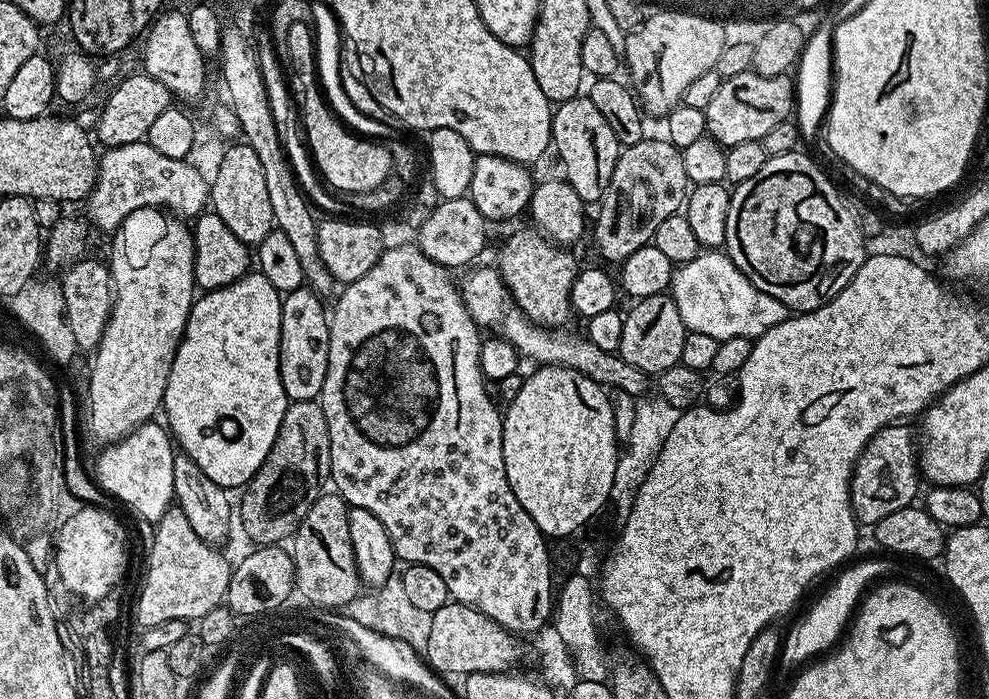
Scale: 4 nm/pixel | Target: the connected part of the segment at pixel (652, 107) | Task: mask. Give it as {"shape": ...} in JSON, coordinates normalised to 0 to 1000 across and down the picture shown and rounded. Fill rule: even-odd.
{"shape":[[[673,14],[658,19],[633,53],[629,79],[631,92],[637,103],[638,124],[655,166],[674,167],[691,144],[698,119],[710,104],[723,99],[726,82],[736,62],[735,39],[729,30],[696,17]]]}

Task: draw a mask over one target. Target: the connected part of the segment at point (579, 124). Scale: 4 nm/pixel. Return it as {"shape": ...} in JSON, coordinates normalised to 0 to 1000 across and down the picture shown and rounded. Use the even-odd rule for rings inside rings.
{"shape":[[[594,136],[567,147],[558,163],[558,206],[571,239],[570,256],[592,289],[606,288],[615,270],[629,210],[608,159]]]}

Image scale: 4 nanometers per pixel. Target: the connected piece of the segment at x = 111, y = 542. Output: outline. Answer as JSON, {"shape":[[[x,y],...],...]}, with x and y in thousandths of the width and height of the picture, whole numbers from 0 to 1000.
{"shape":[[[82,722],[71,741],[62,745],[55,767],[53,807],[64,838],[77,853],[87,858],[106,860],[117,838],[122,837],[122,827],[127,815],[123,808],[127,798],[127,758],[122,747],[111,734],[110,728],[99,722]]]}

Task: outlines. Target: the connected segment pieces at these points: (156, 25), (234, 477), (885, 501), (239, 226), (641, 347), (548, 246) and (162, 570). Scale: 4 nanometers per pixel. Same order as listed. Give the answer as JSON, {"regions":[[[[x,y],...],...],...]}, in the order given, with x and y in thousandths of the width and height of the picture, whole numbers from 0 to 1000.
{"regions":[[[[170,17],[158,24],[154,30],[148,50],[146,63],[145,107],[164,117],[164,123],[172,127],[177,139],[186,143],[198,143],[206,132],[206,86],[208,77],[200,72],[196,62],[196,49],[192,49],[192,31],[189,21],[183,17]]],[[[262,386],[252,388],[251,393],[237,402],[236,406],[231,406],[228,412],[215,412],[207,416],[195,433],[190,451],[190,459],[186,468],[186,485],[182,488],[181,495],[178,498],[176,518],[172,524],[172,541],[168,546],[168,564],[164,579],[165,594],[170,594],[170,601],[168,599],[169,611],[180,637],[181,645],[195,657],[200,664],[201,671],[204,672],[204,677],[208,678],[209,684],[230,701],[236,701],[236,698],[240,698],[240,701],[246,700],[251,688],[254,687],[255,680],[265,667],[269,649],[273,649],[273,644],[277,638],[277,627],[281,627],[281,615],[285,609],[285,598],[289,592],[293,577],[289,558],[285,558],[285,535],[283,534],[284,428],[284,419],[279,418],[277,409],[273,409],[273,403],[269,403],[269,398]]],[[[907,604],[904,607],[898,608],[898,611],[893,612],[892,615],[888,615],[888,621],[884,621],[884,627],[880,627],[880,632],[876,632],[876,638],[874,639],[874,647],[871,652],[866,658],[866,665],[863,667],[863,672],[861,674],[861,694],[859,695],[859,712],[861,714],[861,734],[866,737],[867,745],[871,751],[878,750],[878,753],[885,753],[888,747],[892,747],[892,741],[897,741],[898,737],[904,735],[904,730],[912,730],[913,727],[919,725],[923,720],[922,715],[926,710],[926,697],[929,692],[932,692],[932,681],[928,674],[928,647],[924,639],[924,629],[922,635],[922,618],[917,612],[917,605]]],[[[249,203],[242,205],[232,205],[226,213],[220,252],[212,265],[212,298],[246,349],[258,352],[277,330],[273,278],[269,273],[269,253],[261,220]]],[[[678,422],[649,425],[639,436],[640,441],[630,454],[626,509],[637,518],[637,524],[645,524],[645,529],[656,535],[666,535],[689,519],[688,508],[694,471],[690,461],[690,449],[686,449],[686,438]]],[[[543,328],[522,330],[508,352],[506,369],[502,375],[502,383],[510,401],[510,406],[517,415],[522,435],[542,464],[550,468],[571,468],[576,455],[579,456],[578,445],[578,412],[585,389],[585,379],[581,369],[575,362],[575,356],[568,353],[555,343]]],[[[175,724],[168,730],[164,742],[157,745],[158,763],[154,767],[154,785],[150,790],[150,820],[146,824],[146,843],[138,858],[138,887],[143,900],[160,896],[160,890],[189,887],[202,888],[215,870],[224,864],[231,850],[231,834],[235,825],[236,808],[226,795],[218,795],[219,785],[196,764],[195,754],[188,744],[184,730]]]]}

